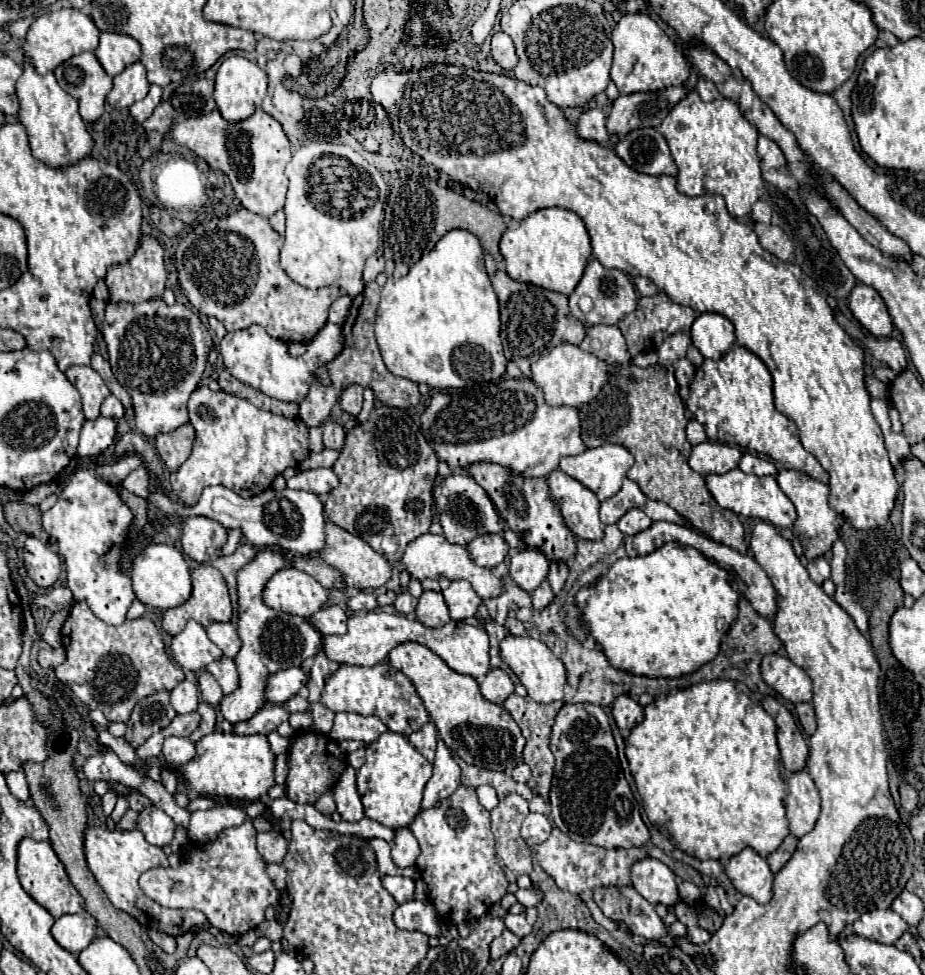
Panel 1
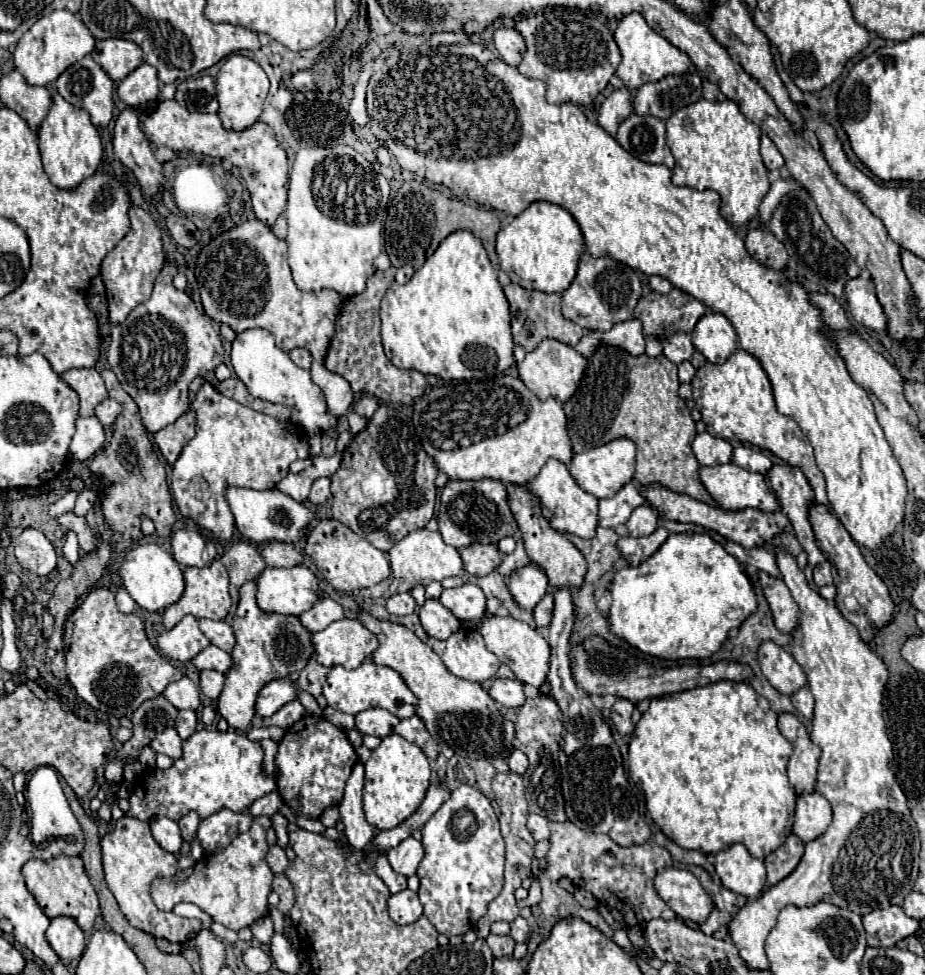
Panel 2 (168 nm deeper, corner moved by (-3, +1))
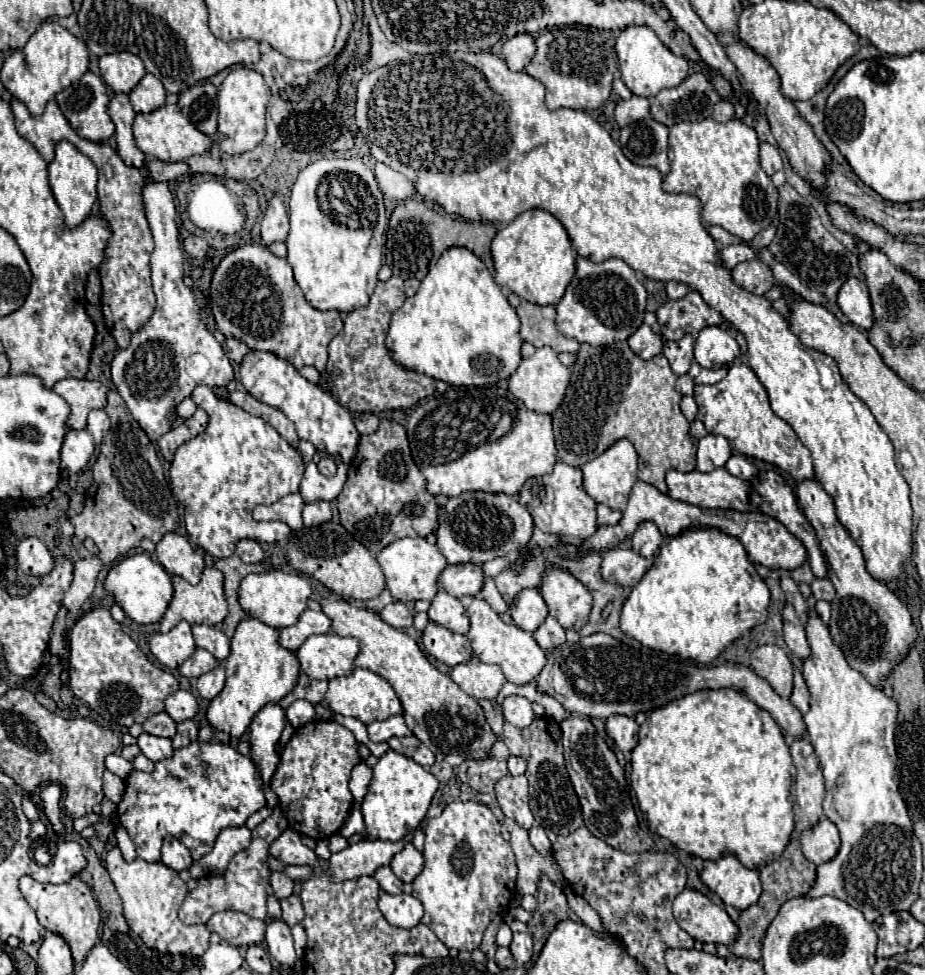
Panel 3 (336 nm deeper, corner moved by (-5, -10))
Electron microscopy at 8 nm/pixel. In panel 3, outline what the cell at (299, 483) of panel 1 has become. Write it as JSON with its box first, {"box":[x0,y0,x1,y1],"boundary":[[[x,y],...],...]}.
{"box":[303,500,331,526],"boundary":[[[319,500],[319,502],[313,502],[313,504],[305,504],[305,508],[303,508],[303,524],[305,526],[319,526],[327,520],[331,520],[329,502]]]}

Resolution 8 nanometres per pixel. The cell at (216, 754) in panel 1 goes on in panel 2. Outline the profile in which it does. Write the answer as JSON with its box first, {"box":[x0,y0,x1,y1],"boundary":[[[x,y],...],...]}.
{"box":[127,729,277,821],"boundary":[[[217,729],[195,731],[183,743],[183,757],[173,761],[173,767],[149,771],[133,787],[129,797],[131,809],[127,815],[149,821],[153,815],[165,815],[179,821],[181,815],[197,811],[201,819],[217,813],[219,809],[243,811],[251,803],[277,789],[275,779],[263,771],[263,747],[259,741],[249,741],[233,729],[221,733]]]}

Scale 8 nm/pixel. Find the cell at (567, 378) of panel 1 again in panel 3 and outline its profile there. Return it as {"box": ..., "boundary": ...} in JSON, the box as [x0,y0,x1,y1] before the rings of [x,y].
{"box":[509,348,571,414],"boundary":[[[537,348],[533,356],[521,360],[519,368],[509,376],[509,392],[523,400],[523,404],[537,414],[551,414],[559,408],[559,400],[567,390],[571,378],[571,370],[557,360],[557,354],[551,348]]]}

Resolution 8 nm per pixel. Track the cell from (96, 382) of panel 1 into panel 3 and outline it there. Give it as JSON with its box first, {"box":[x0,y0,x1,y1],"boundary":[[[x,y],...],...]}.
{"box":[51,378,107,430],"boundary":[[[65,378],[59,380],[51,390],[67,400],[71,408],[67,426],[73,430],[83,430],[87,426],[87,414],[95,408],[105,408],[107,404],[107,388],[99,380]]]}

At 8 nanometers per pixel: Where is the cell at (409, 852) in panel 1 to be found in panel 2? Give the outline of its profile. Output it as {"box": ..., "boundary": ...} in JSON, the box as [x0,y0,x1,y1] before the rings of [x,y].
{"box":[387,837,425,877],"boundary":[[[413,837],[403,839],[397,847],[393,847],[393,849],[387,851],[387,859],[389,859],[391,867],[393,867],[397,873],[405,875],[405,877],[415,875],[419,863],[421,863],[421,859],[423,859],[423,855],[425,855],[425,853],[423,853],[421,841],[413,839]]]}

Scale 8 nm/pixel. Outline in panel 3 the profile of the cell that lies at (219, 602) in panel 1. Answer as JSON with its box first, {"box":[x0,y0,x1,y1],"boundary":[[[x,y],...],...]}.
{"box":[159,566,227,632],"boundary":[[[205,566],[201,580],[195,586],[179,576],[173,576],[171,582],[173,582],[173,598],[167,606],[167,612],[163,614],[163,618],[159,622],[161,632],[169,632],[179,620],[187,620],[189,624],[207,624],[207,626],[215,626],[225,620],[227,602],[223,598],[223,574],[217,568]]]}

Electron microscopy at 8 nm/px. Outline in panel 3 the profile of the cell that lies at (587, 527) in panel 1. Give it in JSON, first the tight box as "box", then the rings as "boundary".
{"box":[519,462,597,540],"boundary":[[[555,462],[551,474],[545,474],[541,478],[529,478],[519,492],[519,504],[529,510],[535,526],[547,534],[585,540],[597,530],[597,504],[583,488],[583,472],[581,468],[569,466],[565,462]]]}

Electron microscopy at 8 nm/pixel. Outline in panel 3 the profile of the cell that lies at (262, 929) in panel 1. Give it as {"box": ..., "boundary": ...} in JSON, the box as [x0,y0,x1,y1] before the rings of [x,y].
{"box":[281,896,305,926],"boundary":[[[289,896],[287,900],[281,900],[281,908],[283,908],[283,920],[289,924],[289,926],[295,926],[299,924],[303,918],[305,918],[305,912],[303,912],[303,904],[299,900],[299,896]]]}

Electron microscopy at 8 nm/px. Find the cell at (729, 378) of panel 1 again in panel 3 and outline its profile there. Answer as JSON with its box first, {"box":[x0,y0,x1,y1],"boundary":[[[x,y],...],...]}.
{"box":[695,364,813,480],"boundary":[[[747,364],[731,366],[719,384],[697,384],[695,402],[707,432],[725,436],[733,452],[771,462],[777,468],[789,472],[795,480],[813,478],[811,452],[801,444],[793,428],[771,410],[763,384]]]}

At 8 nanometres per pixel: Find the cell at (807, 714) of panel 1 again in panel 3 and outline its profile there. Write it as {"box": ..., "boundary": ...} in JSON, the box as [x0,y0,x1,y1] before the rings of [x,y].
{"box":[789,666,809,714],"boundary":[[[793,666],[793,680],[795,680],[795,684],[793,684],[793,694],[789,696],[789,700],[805,714],[809,710],[809,690],[805,686],[799,666]]]}

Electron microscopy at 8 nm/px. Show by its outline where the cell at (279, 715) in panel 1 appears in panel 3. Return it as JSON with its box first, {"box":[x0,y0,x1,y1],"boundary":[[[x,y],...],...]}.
{"box":[291,700,315,728],"boundary":[[[295,700],[291,704],[291,724],[293,728],[299,728],[307,722],[311,722],[315,718],[315,708],[311,702],[307,700]]]}

